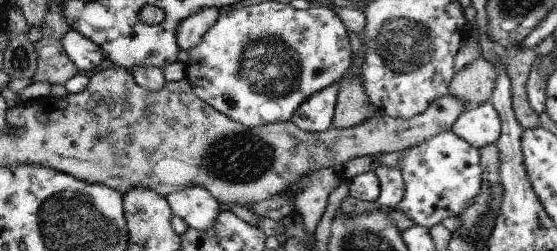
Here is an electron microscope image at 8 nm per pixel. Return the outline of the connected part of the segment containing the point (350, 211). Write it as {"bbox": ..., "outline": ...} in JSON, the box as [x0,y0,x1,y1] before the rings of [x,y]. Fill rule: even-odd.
{"bbox":[337,131,484,228],"outline":[[[451,131],[441,132],[435,138],[402,150],[399,170],[405,185],[404,196],[399,204],[391,208],[381,206],[378,201],[365,201],[349,195],[341,202],[337,212],[343,212],[345,216],[357,216],[365,212],[373,214],[375,210],[385,210],[387,213],[401,211],[414,225],[429,228],[445,218],[457,218],[473,202],[473,198],[477,198],[484,178],[479,166],[479,149],[469,146],[463,138]]]}

